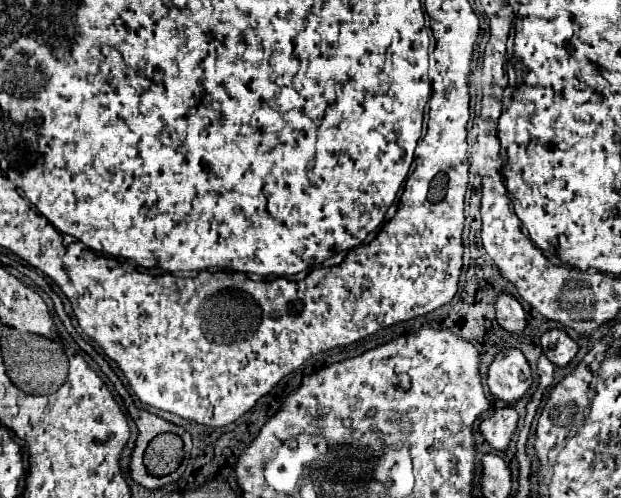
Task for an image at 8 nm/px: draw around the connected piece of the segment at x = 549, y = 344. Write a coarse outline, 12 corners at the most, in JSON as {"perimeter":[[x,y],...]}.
{"perimeter":[[564,329],[542,337],[542,351],[558,367],[570,363],[578,345]]}

